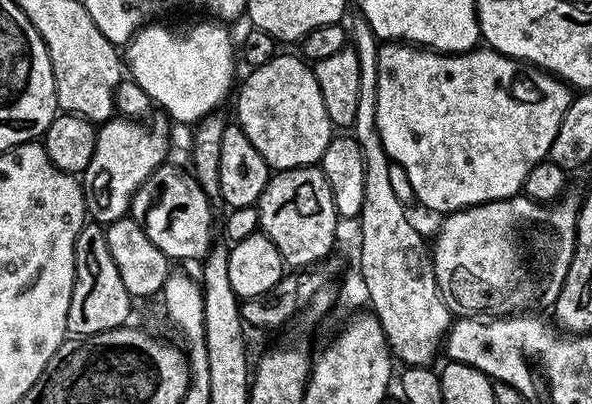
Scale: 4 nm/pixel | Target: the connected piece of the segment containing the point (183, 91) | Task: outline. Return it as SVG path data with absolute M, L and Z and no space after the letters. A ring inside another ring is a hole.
M198 20L195 26L187 30L169 30L162 24L147 24L130 39L124 50L124 62L129 77L150 98L159 111L165 112L175 123L190 122L197 124L209 114L215 113L218 106L230 94L230 85L234 82L234 58L236 62L236 42L230 39L225 25L217 20Z

